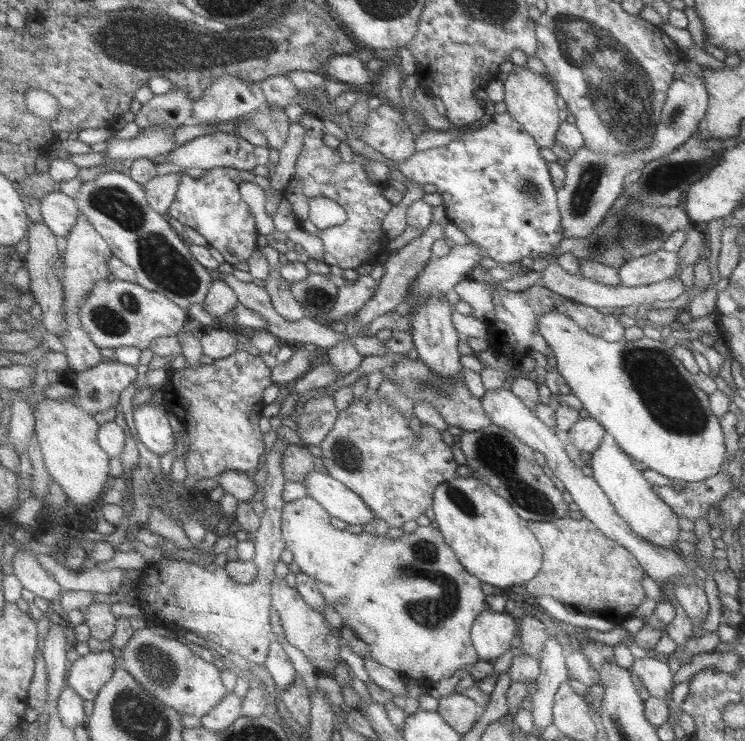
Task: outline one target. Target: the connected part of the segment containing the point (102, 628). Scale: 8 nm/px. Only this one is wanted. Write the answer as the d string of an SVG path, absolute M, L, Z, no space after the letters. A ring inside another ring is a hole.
M92 603L85 610L85 623L90 626L93 637L108 646L118 631L118 618L110 603Z

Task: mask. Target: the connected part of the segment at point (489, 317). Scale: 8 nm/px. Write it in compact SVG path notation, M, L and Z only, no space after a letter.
M464 279L454 288L460 300L472 307L474 318L488 324L495 318L492 292L494 287L486 283Z

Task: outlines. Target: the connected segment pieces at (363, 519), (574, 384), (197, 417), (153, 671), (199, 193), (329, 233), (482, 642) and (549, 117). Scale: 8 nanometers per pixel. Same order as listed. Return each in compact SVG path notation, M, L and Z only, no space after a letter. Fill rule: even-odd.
M314 472L306 479L307 495L320 502L328 513L350 525L364 527L378 516L370 510L362 496L330 473Z
M544 312L542 316L538 317L537 324L539 333L542 338L548 343L548 346L553 352L553 356L556 359L557 370L562 375L562 378L566 380L566 384L570 386L572 394L580 399L583 404L584 410L588 412L588 416L597 420L604 428L607 436L612 438L615 442L630 458L642 462L649 470L655 470L658 474L665 476L671 480L685 481L686 483L696 483L707 480L714 476L714 474L720 471L722 468L722 462L726 456L725 436L722 432L722 427L719 424L719 418L712 414L710 408L709 396L702 392L701 388L695 383L694 375L682 366L680 360L675 357L672 351L672 342L657 341L644 336L636 341L625 341L625 339L610 342L608 340L602 340L597 336L592 336L589 332L586 332L584 328L580 328L569 316L560 312Z
M250 350L238 351L228 358L215 359L212 364L197 367L185 367L181 370L171 370L167 383L161 389L164 405L167 410L176 415L184 424L190 438L190 450L185 460L189 474L194 474L199 480L214 479L218 481L221 474L229 471L248 473L254 476L261 470L262 456L266 452L264 432L260 428L260 420L266 404L264 394L266 388L275 384L273 368L262 359L260 353Z
M145 628L134 634L128 646L121 650L124 666L163 703L176 711L204 718L228 695L222 680L222 671L216 664L207 662L193 652L188 642L163 631Z
M214 168L197 179L183 178L177 194L177 201L168 212L170 217L178 219L186 226L191 226L205 236L210 245L217 248L226 258L227 267L238 262L248 263L259 247L260 232L256 228L256 218L240 194L242 182L253 182L263 187L268 198L266 212L270 217L278 214L280 202L284 200L284 190L272 189L268 177L237 168Z
M306 114L301 120L300 124L306 129L305 140L296 163L296 172L292 176L289 185L286 189L286 197L296 214L297 224L302 226L315 235L324 235L326 242L326 258L325 262L329 265L339 266L342 269L352 270L362 266L362 263L373 262L384 251L384 242L386 242L386 231L382 227L384 224L384 218L392 212L394 203L386 196L385 187L378 186L367 171L368 158L364 158L362 154L355 153L352 162L346 162L338 150L330 148L326 142L324 142L324 122L320 116L314 114ZM327 196L337 200L344 208L347 208L349 217L348 220L342 224L342 226L336 226L334 228L327 228L325 231L319 226L316 226L311 219L311 200L312 198Z
M484 611L471 628L471 641L479 661L493 662L516 643L517 635L518 622L506 612Z
M514 65L512 72L504 82L505 95L503 103L505 104L508 114L521 124L523 130L534 138L534 141L541 148L554 147L556 133L560 127L561 120L558 117L558 105L556 98L558 93L554 89L554 85L546 79L546 77L530 71L527 67L521 68Z

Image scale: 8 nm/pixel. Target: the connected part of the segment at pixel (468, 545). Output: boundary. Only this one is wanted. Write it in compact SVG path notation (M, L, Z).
M473 477L454 478L439 486L433 493L434 522L457 556L457 560L478 580L500 589L522 586L532 580L542 567L543 554L538 540L523 520L510 506L508 500L498 496L486 484Z

